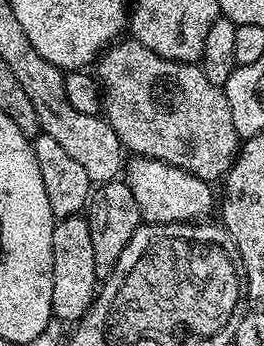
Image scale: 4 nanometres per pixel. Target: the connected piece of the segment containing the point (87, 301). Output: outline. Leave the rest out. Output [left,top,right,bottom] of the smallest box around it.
[53,214,97,325]

